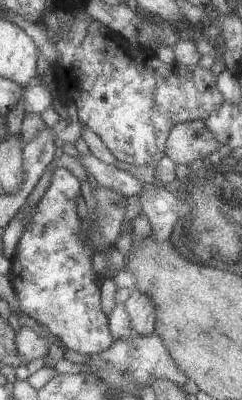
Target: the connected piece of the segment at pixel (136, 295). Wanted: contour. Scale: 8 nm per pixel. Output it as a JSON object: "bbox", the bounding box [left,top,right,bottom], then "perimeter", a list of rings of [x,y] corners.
{"bbox":[125,290,157,337],"perimeter":[[[133,290],[132,296],[125,304],[130,314],[132,328],[136,330],[139,337],[152,334],[157,330],[156,304],[148,298],[148,294]]]}

